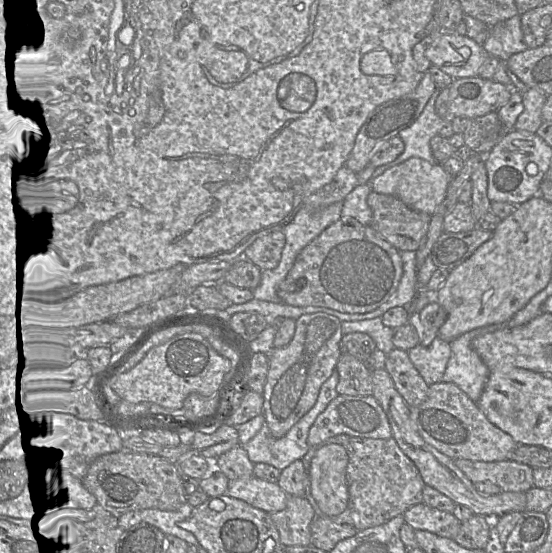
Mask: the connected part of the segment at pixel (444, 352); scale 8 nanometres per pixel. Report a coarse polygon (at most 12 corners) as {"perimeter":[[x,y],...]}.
{"perimeter":[[437,336],[408,356],[428,386],[442,381],[450,344]]}

